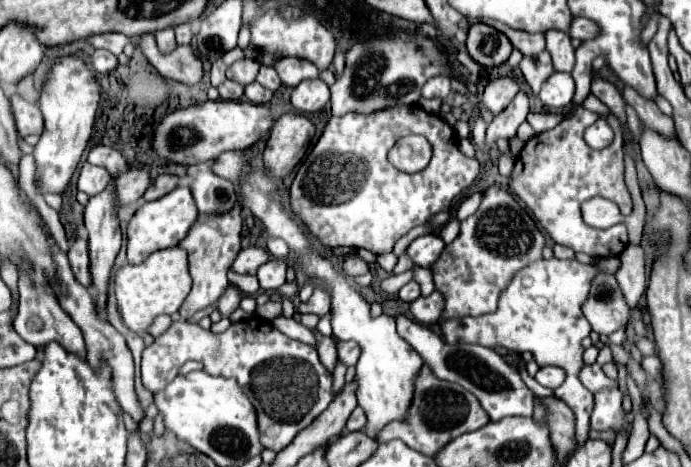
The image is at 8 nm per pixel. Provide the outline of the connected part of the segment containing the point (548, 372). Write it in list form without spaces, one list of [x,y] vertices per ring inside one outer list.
[[[545,366],[535,374],[535,380],[545,388],[555,390],[565,382],[565,372],[561,372],[561,368],[557,366]]]

